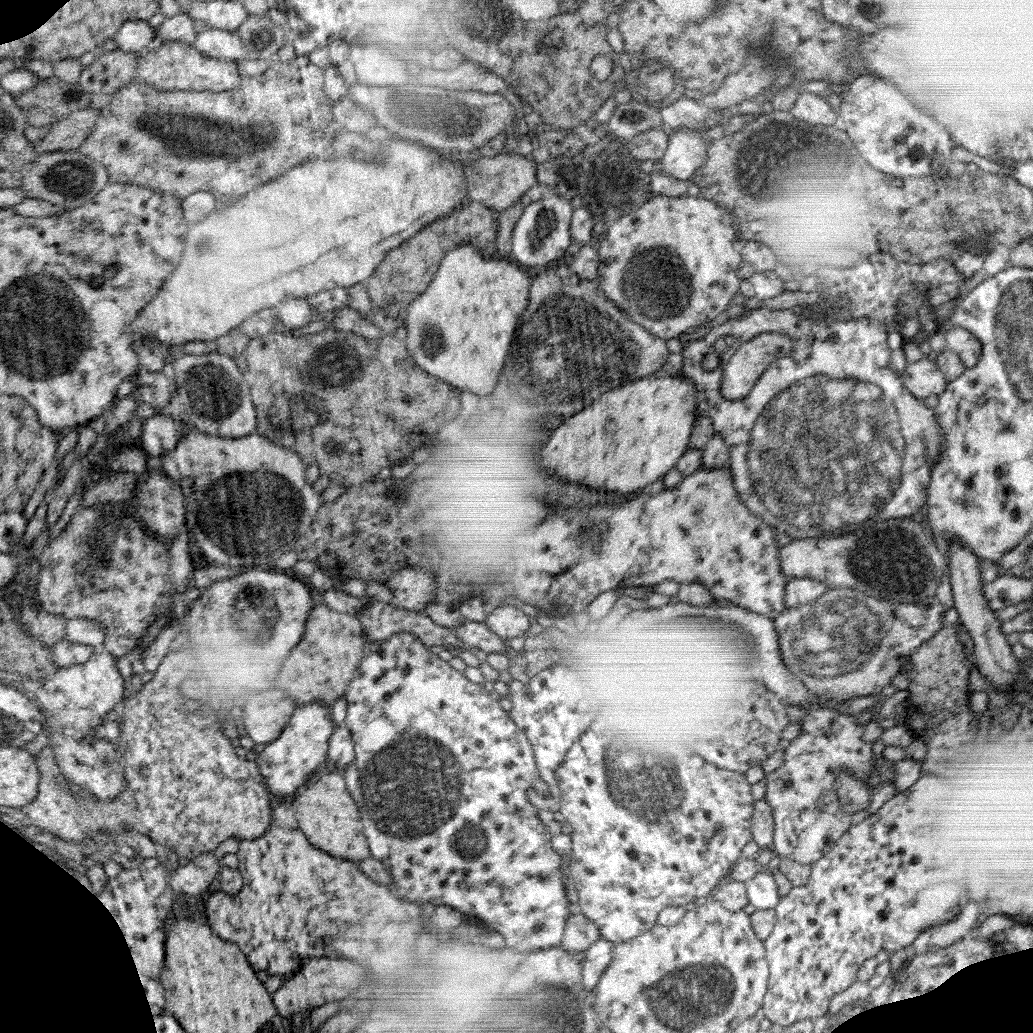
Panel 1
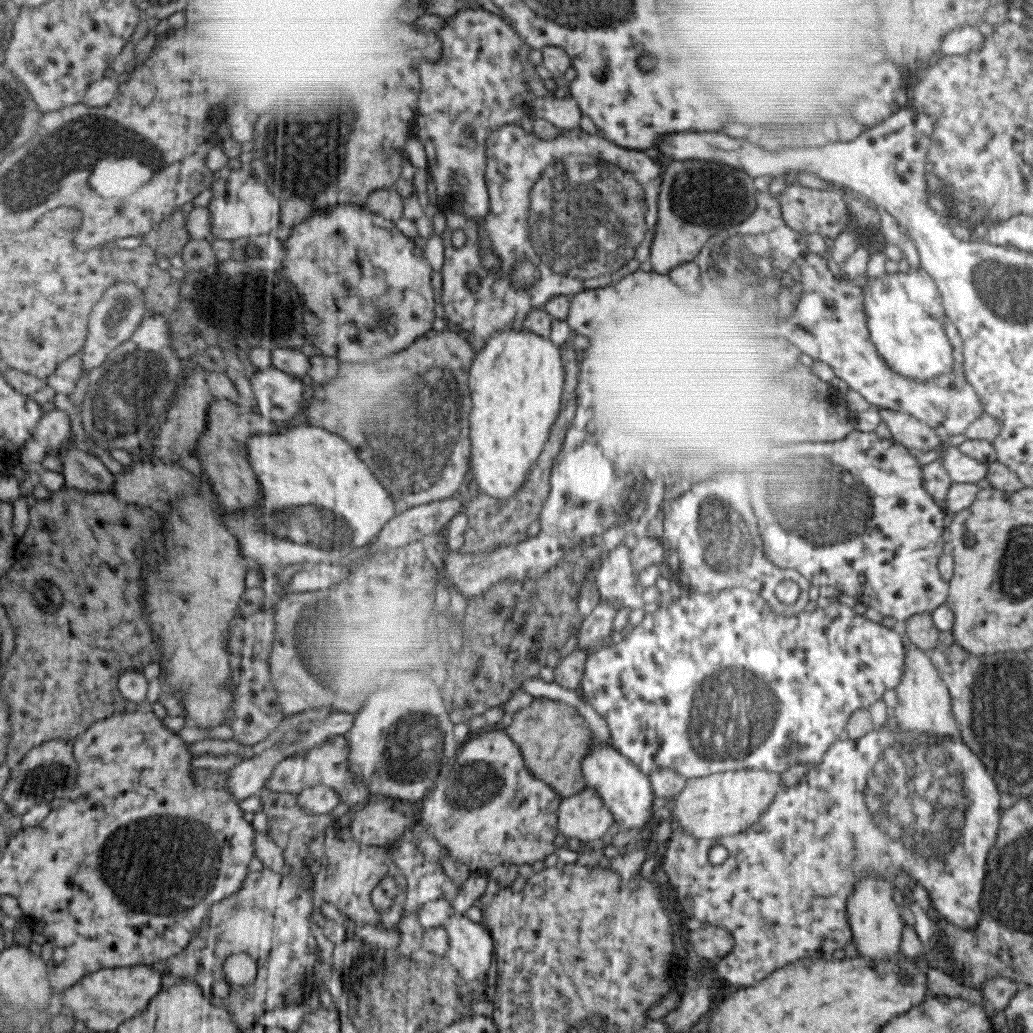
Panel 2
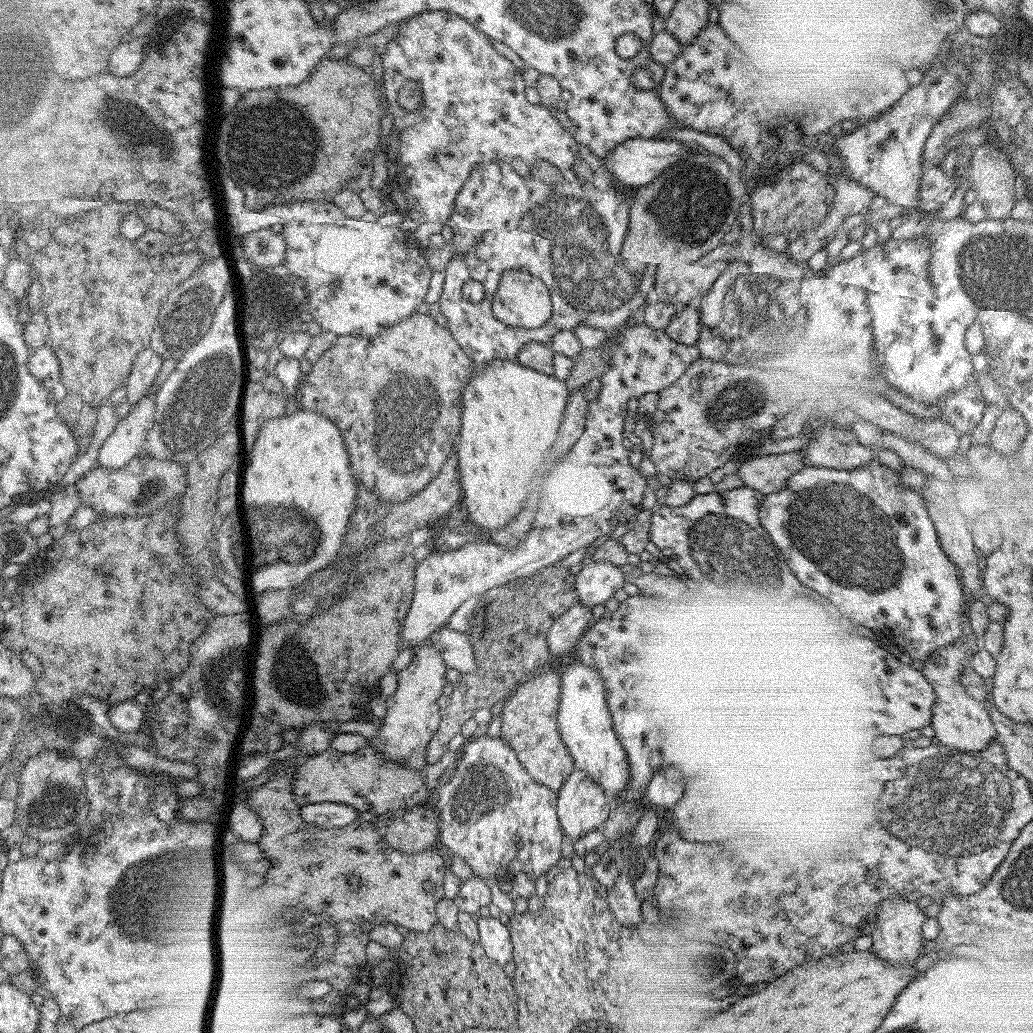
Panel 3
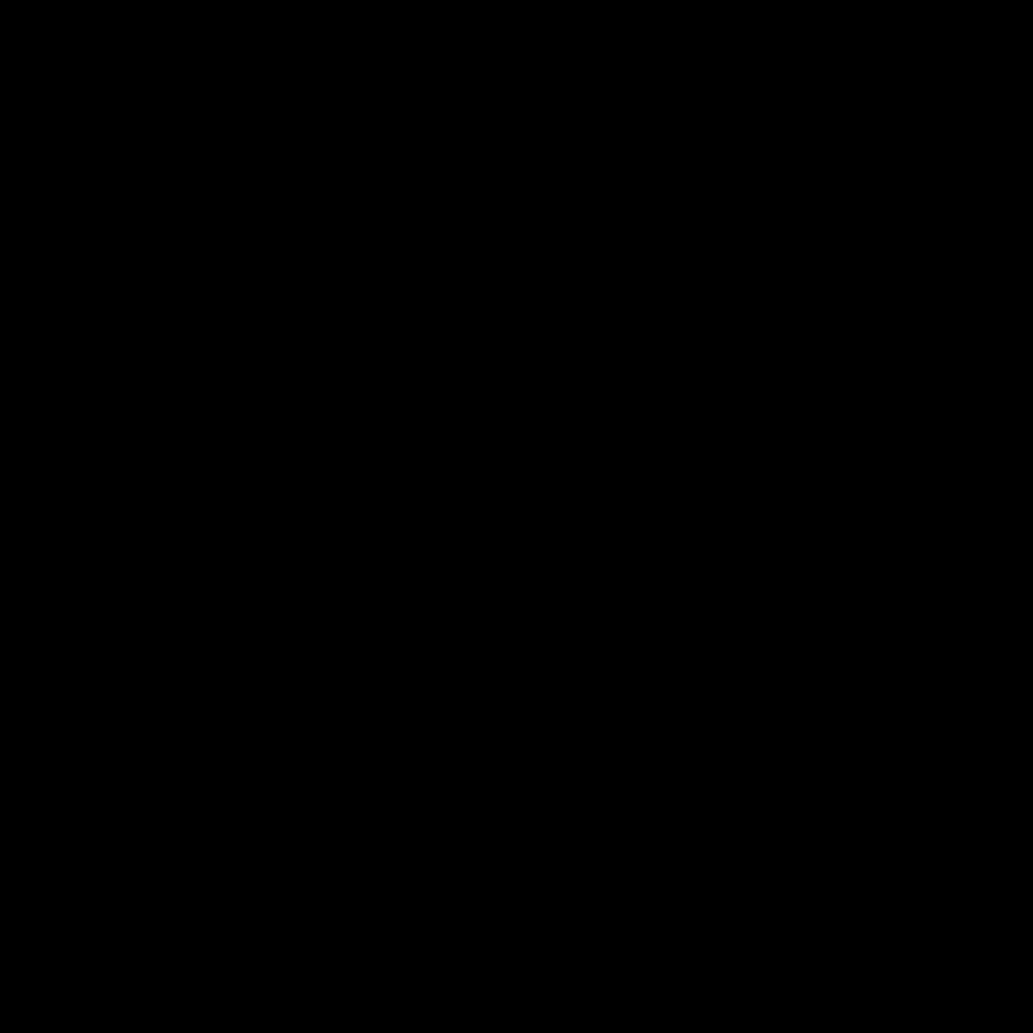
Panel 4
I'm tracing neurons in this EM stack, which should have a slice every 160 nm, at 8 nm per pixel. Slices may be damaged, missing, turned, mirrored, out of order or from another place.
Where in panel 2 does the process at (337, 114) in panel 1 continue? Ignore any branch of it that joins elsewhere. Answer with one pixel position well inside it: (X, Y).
(82, 469)

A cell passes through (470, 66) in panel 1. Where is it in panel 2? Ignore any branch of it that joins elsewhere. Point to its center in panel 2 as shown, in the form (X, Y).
(116, 316)

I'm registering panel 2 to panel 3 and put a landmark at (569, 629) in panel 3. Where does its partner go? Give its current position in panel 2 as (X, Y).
(580, 651)

